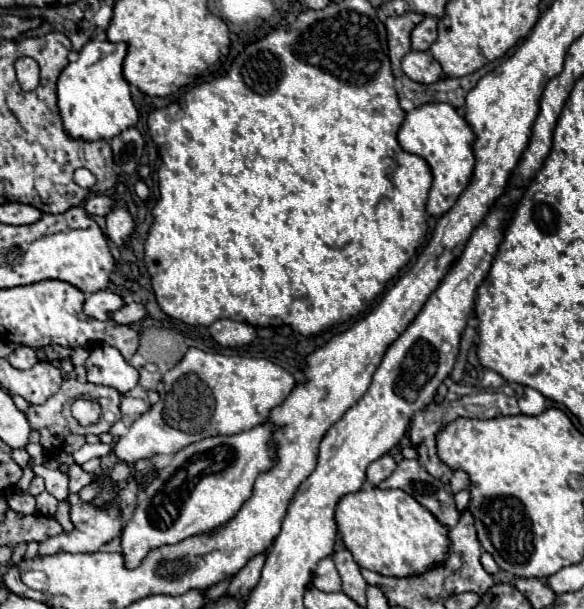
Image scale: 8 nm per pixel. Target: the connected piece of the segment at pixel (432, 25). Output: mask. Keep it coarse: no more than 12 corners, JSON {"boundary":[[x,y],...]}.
{"boundary":[[431,16],[411,32],[413,50],[429,50],[437,38]]}

